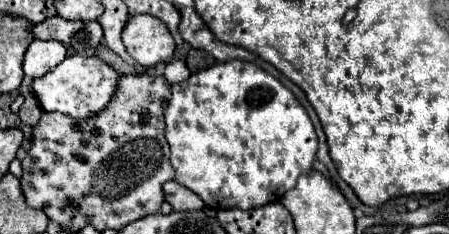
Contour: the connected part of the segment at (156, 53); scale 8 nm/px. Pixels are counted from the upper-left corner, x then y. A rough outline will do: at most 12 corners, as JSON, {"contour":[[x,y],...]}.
{"contour":[[133,16],[123,44],[141,66],[173,58],[175,40],[153,16]]}

